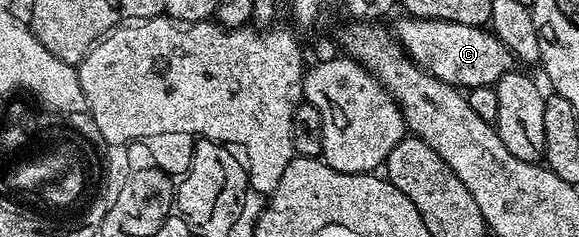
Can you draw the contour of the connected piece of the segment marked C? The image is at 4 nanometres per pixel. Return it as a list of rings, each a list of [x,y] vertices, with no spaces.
[[[404,16],[394,29],[394,37],[417,66],[457,88],[495,86],[499,78],[514,68],[510,48],[506,48],[506,44],[502,44],[502,40],[498,40],[491,29],[483,26]]]

